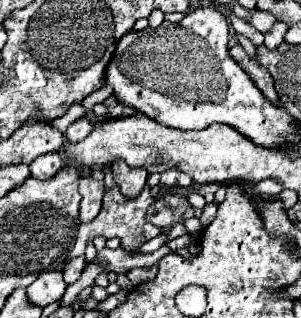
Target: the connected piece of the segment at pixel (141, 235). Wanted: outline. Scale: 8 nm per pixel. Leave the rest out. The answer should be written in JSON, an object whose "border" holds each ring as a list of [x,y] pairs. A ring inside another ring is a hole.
{"border":[[[113,186],[113,190],[105,192],[103,208],[101,208],[99,216],[97,216],[93,222],[89,222],[89,224],[81,224],[81,226],[79,226],[79,234],[77,234],[75,246],[73,246],[73,250],[69,252],[69,256],[67,256],[65,262],[69,262],[69,258],[83,256],[87,242],[95,240],[97,236],[105,236],[105,238],[115,238],[115,236],[117,236],[117,238],[121,238],[121,244],[123,244],[125,250],[135,252],[143,242],[155,238],[155,236],[161,232],[161,228],[157,228],[157,226],[153,226],[153,224],[149,224],[149,222],[145,220],[145,212],[147,212],[147,208],[149,208],[153,202],[155,202],[155,198],[149,194],[149,186],[145,186],[145,190],[143,190],[137,198],[133,198],[133,200],[123,198],[121,192],[119,192],[119,188]]]}

